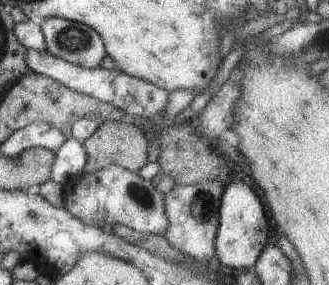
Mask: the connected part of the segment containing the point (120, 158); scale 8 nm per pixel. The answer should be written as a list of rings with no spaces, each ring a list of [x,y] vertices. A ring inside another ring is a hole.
[[[119,119],[102,122],[101,126],[83,143],[87,153],[87,164],[83,169],[86,175],[102,171],[115,165],[138,173],[148,163],[149,137],[140,124],[126,124]]]

